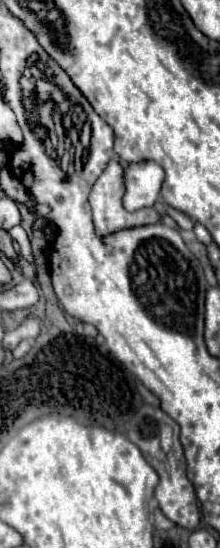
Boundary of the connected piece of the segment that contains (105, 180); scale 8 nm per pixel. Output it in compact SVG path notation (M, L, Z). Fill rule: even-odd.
M109 161L105 171L95 181L89 205L93 209L93 225L99 237L109 237L113 231L145 227L159 223L159 213L155 209L143 209L129 213L123 203L123 167L117 161Z

